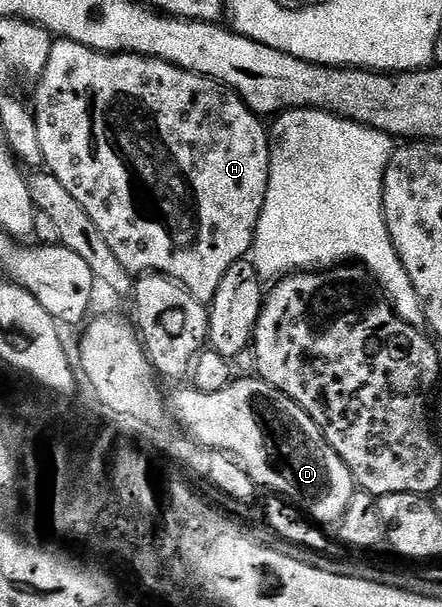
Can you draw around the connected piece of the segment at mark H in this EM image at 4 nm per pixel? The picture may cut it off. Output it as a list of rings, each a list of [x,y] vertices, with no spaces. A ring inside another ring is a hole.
[[[68,38],[52,41],[49,60],[39,71],[35,84],[33,113],[37,124],[37,140],[41,140],[43,166],[53,177],[61,180],[62,186],[72,194],[73,200],[77,200],[77,204],[81,204],[81,208],[89,212],[89,220],[93,220],[101,236],[105,236],[105,241],[117,260],[121,260],[121,264],[125,264],[125,268],[133,276],[152,272],[169,276],[180,282],[199,302],[210,304],[217,292],[217,284],[225,280],[225,272],[229,272],[235,262],[244,261],[250,255],[251,244],[255,241],[255,229],[261,208],[265,204],[271,171],[272,139],[269,137],[268,127],[267,130],[263,127],[264,119],[250,110],[234,90],[230,90],[222,82],[206,78],[204,74],[194,74],[177,68],[172,62],[147,58],[143,54],[108,54],[85,44],[77,44]]]

